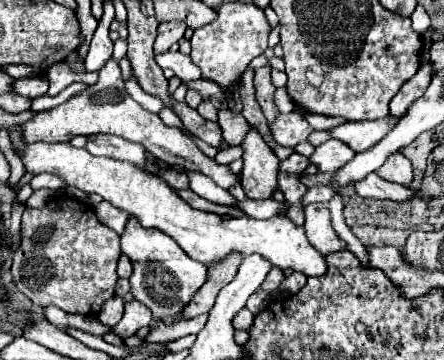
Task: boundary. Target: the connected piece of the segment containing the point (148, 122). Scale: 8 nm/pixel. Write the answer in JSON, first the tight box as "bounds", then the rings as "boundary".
{"bounds":[21,56,237,190],"boundary":[[[113,56],[99,70],[99,82],[97,84],[75,94],[65,104],[51,108],[51,110],[45,110],[45,112],[39,112],[29,122],[21,124],[23,144],[31,144],[31,142],[39,142],[39,140],[41,142],[69,142],[73,136],[79,136],[79,134],[89,136],[89,134],[99,134],[99,132],[117,134],[117,136],[127,138],[131,142],[139,142],[153,154],[153,158],[157,158],[169,166],[179,166],[183,170],[203,172],[217,186],[221,186],[225,190],[237,182],[237,178],[233,176],[233,172],[227,166],[221,166],[215,160],[211,160],[209,156],[205,156],[197,148],[197,144],[193,140],[189,140],[179,128],[165,126],[157,114],[147,112],[127,94],[127,90],[123,86],[123,76],[121,76],[119,64],[115,62]]]}

